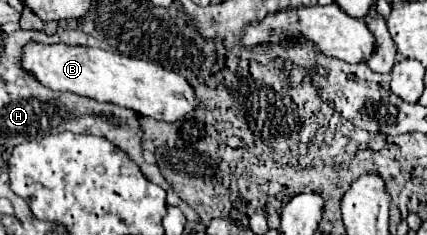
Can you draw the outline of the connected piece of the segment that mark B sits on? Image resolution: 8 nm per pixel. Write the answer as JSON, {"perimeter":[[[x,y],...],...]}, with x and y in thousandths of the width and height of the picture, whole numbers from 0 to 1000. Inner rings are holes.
{"perimeter":[[[68,179],[49,204],[44,281],[119,383],[171,391],[180,409],[218,417],[227,434],[260,434],[288,460],[307,460],[330,494],[382,519],[415,519],[466,443],[452,374],[429,323],[368,272],[241,204]]]}

